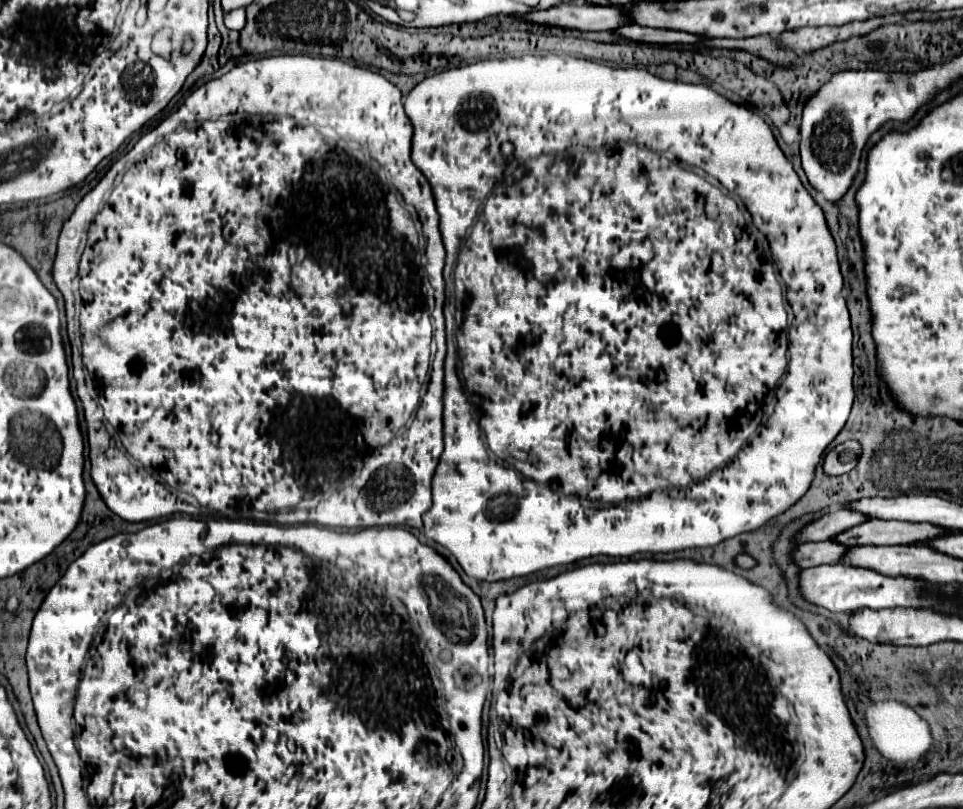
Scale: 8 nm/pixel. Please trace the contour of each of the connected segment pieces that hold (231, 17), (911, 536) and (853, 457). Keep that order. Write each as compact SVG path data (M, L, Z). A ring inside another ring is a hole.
M244 9L228 11L228 13L224 15L224 25L226 25L228 29L236 29L236 31L240 31L240 29L244 27L244 23L246 23L246 13L244 13Z
M870 519L866 523L860 523L860 527L852 527L852 531L842 531L836 535L836 543L844 543L844 547L854 547L854 545L914 545L914 543L924 543L932 537L938 537L946 533L946 529L934 527L930 523L902 523L902 521L880 521L880 519Z
M846 441L826 453L826 457L822 461L822 469L826 475L844 475L856 467L858 455L860 455L860 443Z

